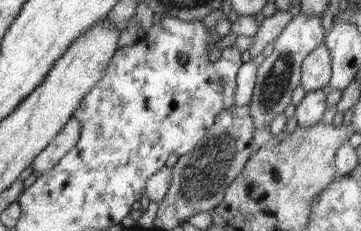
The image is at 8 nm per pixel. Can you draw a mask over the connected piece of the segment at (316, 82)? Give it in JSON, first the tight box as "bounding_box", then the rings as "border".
{"bounding_box":[300,43,332,91],"border":[[[323,43],[303,58],[301,73],[300,84],[305,91],[326,90],[332,76],[332,59]]]}

